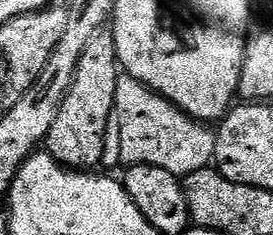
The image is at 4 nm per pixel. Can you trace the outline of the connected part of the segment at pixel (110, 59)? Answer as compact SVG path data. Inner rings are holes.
M101 35L94 38L82 51L82 59L78 59L78 67L74 71L74 79L62 99L62 107L58 107L58 115L54 119L54 127L50 127L46 142L48 156L65 169L73 171L92 171L95 165L98 166L104 159L104 136L109 121L114 117L114 91L116 81L122 76L119 61L116 59L116 48L114 39L110 35Z

